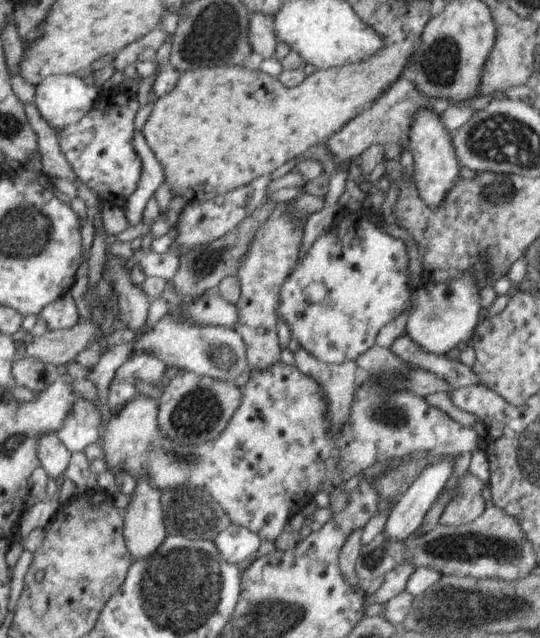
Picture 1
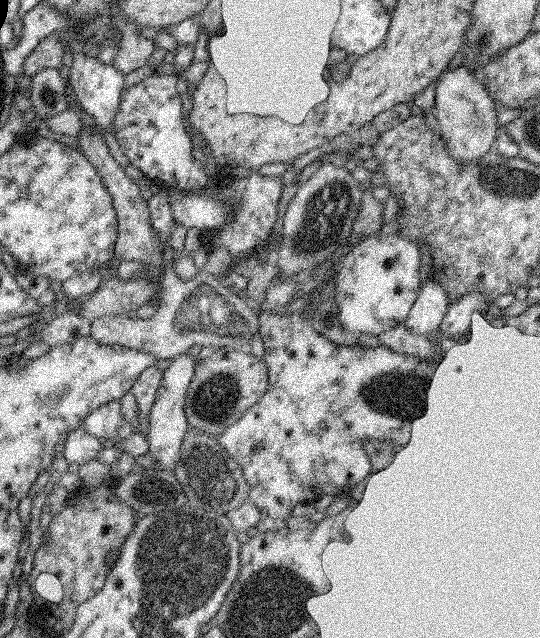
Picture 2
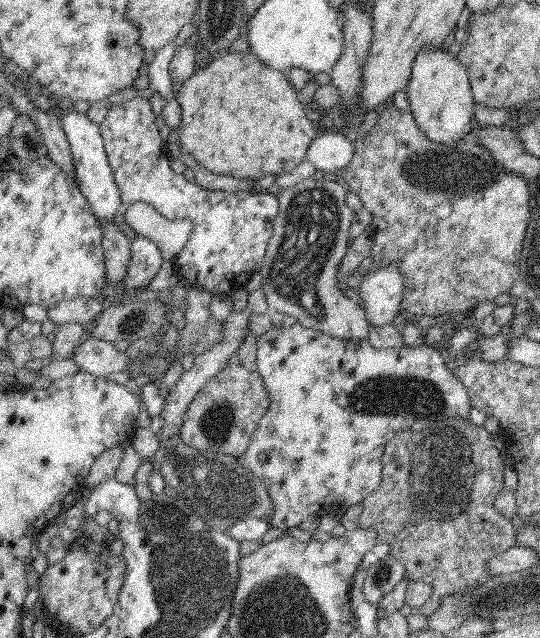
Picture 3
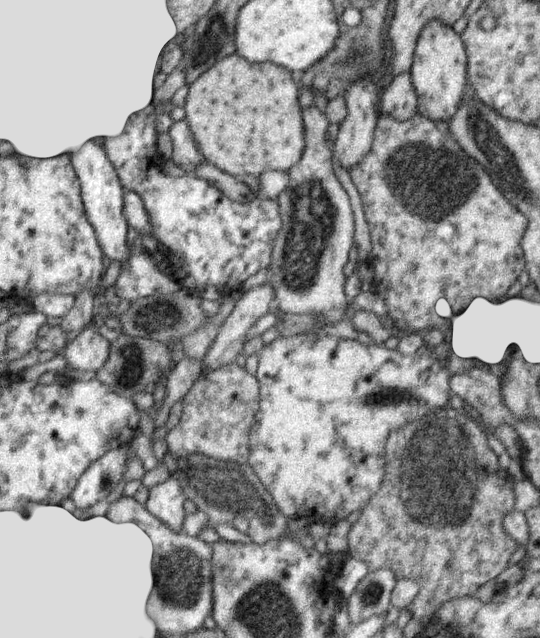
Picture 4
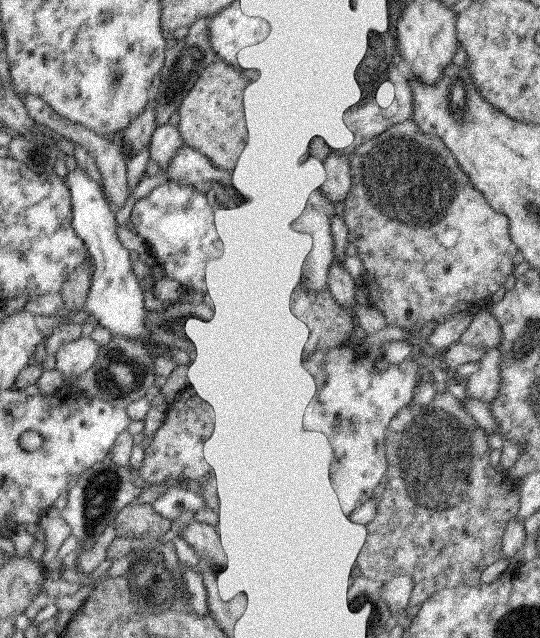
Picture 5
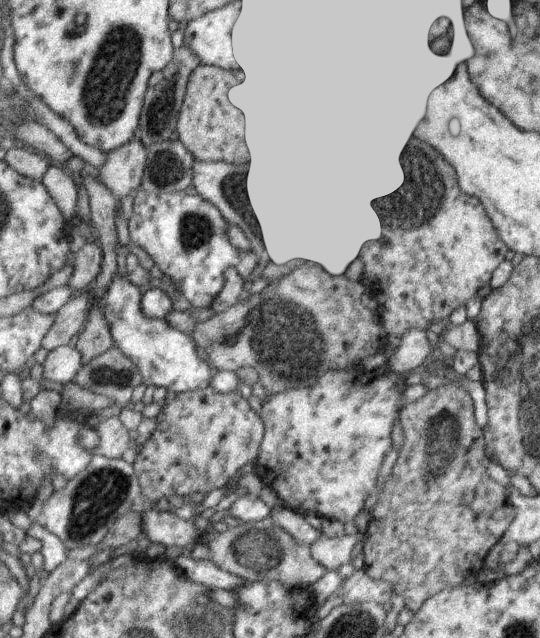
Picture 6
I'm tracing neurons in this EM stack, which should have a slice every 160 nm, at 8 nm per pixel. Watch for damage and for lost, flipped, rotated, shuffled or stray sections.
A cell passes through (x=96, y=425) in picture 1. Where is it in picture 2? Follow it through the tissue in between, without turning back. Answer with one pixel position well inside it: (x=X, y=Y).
(x=107, y=423)

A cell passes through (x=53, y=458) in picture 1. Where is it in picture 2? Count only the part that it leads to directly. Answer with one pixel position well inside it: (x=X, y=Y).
(x=81, y=448)

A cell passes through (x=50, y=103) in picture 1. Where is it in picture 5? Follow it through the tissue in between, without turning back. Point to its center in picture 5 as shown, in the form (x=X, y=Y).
(x=117, y=300)

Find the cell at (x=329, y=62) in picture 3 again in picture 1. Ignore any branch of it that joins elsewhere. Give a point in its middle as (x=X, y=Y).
(x=329, y=34)

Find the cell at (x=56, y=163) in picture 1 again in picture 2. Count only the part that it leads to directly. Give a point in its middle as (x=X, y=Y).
(x=49, y=54)

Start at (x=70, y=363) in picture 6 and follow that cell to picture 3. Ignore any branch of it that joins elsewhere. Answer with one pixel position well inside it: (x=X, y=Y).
(x=98, y=357)

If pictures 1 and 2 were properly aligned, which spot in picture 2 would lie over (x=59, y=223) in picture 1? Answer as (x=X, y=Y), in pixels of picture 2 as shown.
(x=95, y=192)

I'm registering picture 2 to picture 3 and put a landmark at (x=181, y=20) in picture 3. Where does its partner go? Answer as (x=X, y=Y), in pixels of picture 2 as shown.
(x=206, y=0)

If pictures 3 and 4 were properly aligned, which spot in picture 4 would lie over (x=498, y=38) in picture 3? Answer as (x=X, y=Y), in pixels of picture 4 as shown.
(x=506, y=42)

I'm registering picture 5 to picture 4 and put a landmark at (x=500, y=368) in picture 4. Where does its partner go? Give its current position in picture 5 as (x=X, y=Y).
(x=498, y=364)

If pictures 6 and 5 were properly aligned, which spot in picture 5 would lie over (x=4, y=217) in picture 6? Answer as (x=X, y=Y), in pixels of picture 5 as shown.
(x=4, y=217)

